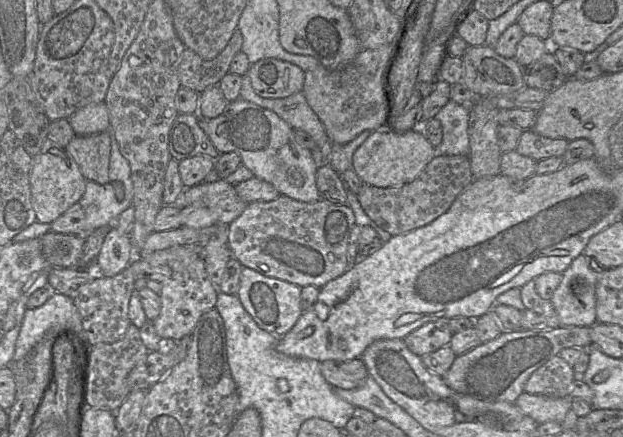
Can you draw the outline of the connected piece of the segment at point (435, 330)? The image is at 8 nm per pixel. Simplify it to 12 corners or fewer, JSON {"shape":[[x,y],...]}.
{"shape":[[449,319],[410,332],[403,342],[422,356],[449,345]]}

